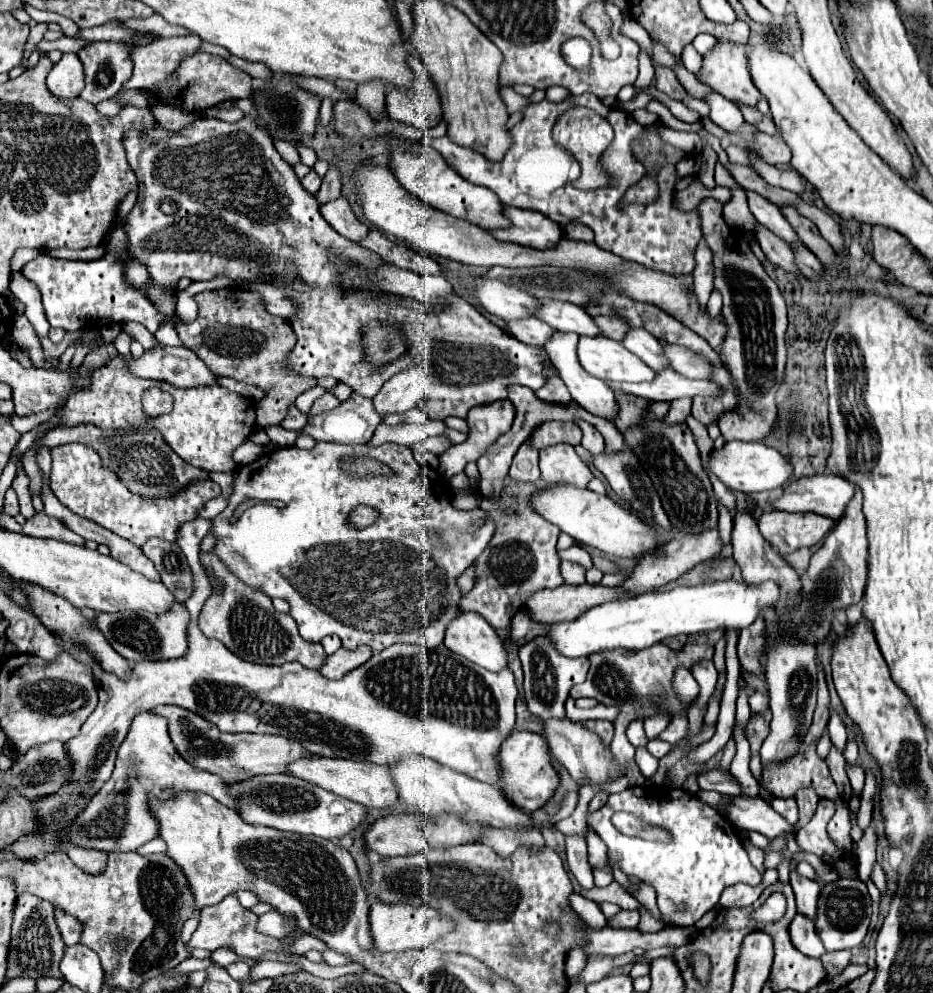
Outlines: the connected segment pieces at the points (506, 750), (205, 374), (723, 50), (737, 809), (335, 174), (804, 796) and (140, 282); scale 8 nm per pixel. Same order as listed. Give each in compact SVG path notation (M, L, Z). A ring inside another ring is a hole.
M513 732L509 736L509 740L505 740L505 744L501 746L499 760L503 766L503 776L501 776L499 786L505 792L505 796L509 798L509 802L513 802L513 806L531 814L553 798L553 794L559 786L559 772L551 764L549 746L541 734Z
M153 348L141 358L121 356L129 362L129 372L137 378L167 380L177 388L197 388L215 384L215 376L189 348Z
M717 40L717 44L703 56L703 68L697 80L725 98L747 106L755 106L761 98L747 68L745 44Z
M735 796L725 808L727 818L739 828L739 830L755 830L767 838L777 838L783 832L791 832L791 824L769 804L761 798L747 798L747 796Z
M333 162L329 166L325 178L323 178L321 190L317 192L317 200L319 200L319 204L323 204L323 202L329 202L329 200L333 200L337 196L341 196L341 172L339 172L337 164Z
M805 788L805 790L799 790L799 792L797 792L795 800L797 800L797 806L799 806L799 822L793 824L793 834L797 834L797 830L803 828L803 826L813 818L813 812L815 812L815 808L817 808L819 798L815 796L815 790Z
M129 262L127 266L129 266L129 268L127 268L127 280L129 280L131 284L135 284L135 286L145 288L145 286L147 286L147 280L149 280L147 270L145 270L143 266L139 266L139 264L133 264L133 262Z

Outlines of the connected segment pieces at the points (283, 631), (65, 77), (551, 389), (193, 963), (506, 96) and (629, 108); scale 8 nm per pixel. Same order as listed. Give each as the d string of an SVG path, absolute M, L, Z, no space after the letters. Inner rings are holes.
M201 552L201 564L203 568L221 582L221 592L213 592L203 606L199 614L199 630L209 636L223 642L235 656L255 662L255 664L275 664L281 666L285 662L299 662L305 668L319 668L325 660L325 650L321 644L313 644L307 640L301 640L297 632L297 624L289 614L277 614L277 610L271 604L271 598L263 594L261 590L249 588L247 584L241 584L233 572L217 560L211 552Z
M71 52L63 54L63 58L51 68L47 76L49 92L57 98L77 98L83 86L83 64L79 56Z
M555 376L555 378L549 378L547 380L547 386L539 388L535 392L535 396L541 400L541 402L547 402L547 404L553 404L553 406L571 406L571 396L569 396L569 390L565 388L565 384L561 384L561 378Z
M187 958L187 960L183 960L177 968L171 968L171 972L195 972L195 970L205 970L207 966L211 966L213 964L213 960L211 958L207 958L207 960L197 960L197 958Z
M501 88L501 96L503 96L503 102L507 104L509 114L513 114L513 112L521 112L521 110L525 110L525 108L531 104L525 96L517 94L513 88Z
M640 93L633 100L620 104L619 107L625 110L626 112L632 113L637 109L642 109L647 106L647 104L652 100L652 97L645 93Z

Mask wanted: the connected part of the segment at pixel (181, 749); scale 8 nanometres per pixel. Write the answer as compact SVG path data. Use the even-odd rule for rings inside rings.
M157 706L153 710L159 716L165 716L169 722L169 736L177 748L177 752L195 768L207 770L211 774L221 776L227 782L241 782L249 780L259 774L289 774L289 764L299 758L311 756L299 742L293 742L285 736L271 736L271 734L225 734L219 732L201 716L179 708L179 706Z

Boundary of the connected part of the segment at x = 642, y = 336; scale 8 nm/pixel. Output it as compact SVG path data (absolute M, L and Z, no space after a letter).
M631 328L623 340L623 346L627 350L631 350L633 354L637 354L655 372L669 366L669 360L665 360L663 344L659 340L655 340L653 334L649 334L641 328Z

